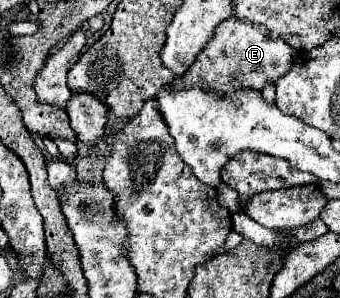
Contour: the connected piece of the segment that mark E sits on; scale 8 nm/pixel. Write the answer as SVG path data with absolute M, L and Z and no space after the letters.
M233 17L219 23L213 39L199 53L197 61L191 69L175 79L175 87L209 87L213 91L221 91L221 95L231 95L239 89L255 89L261 91L267 83L275 85L285 71L291 69L297 51L287 45L283 39L269 39L265 27L255 27L253 23L243 23Z

